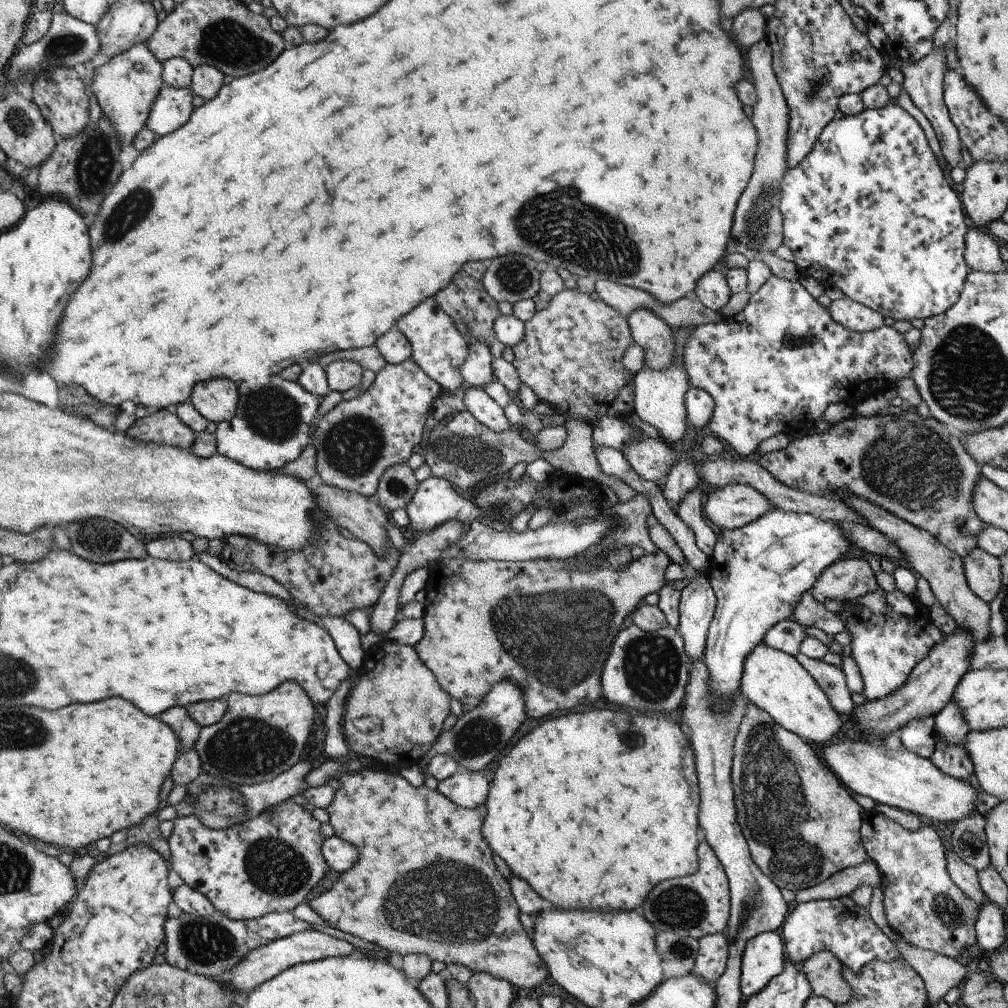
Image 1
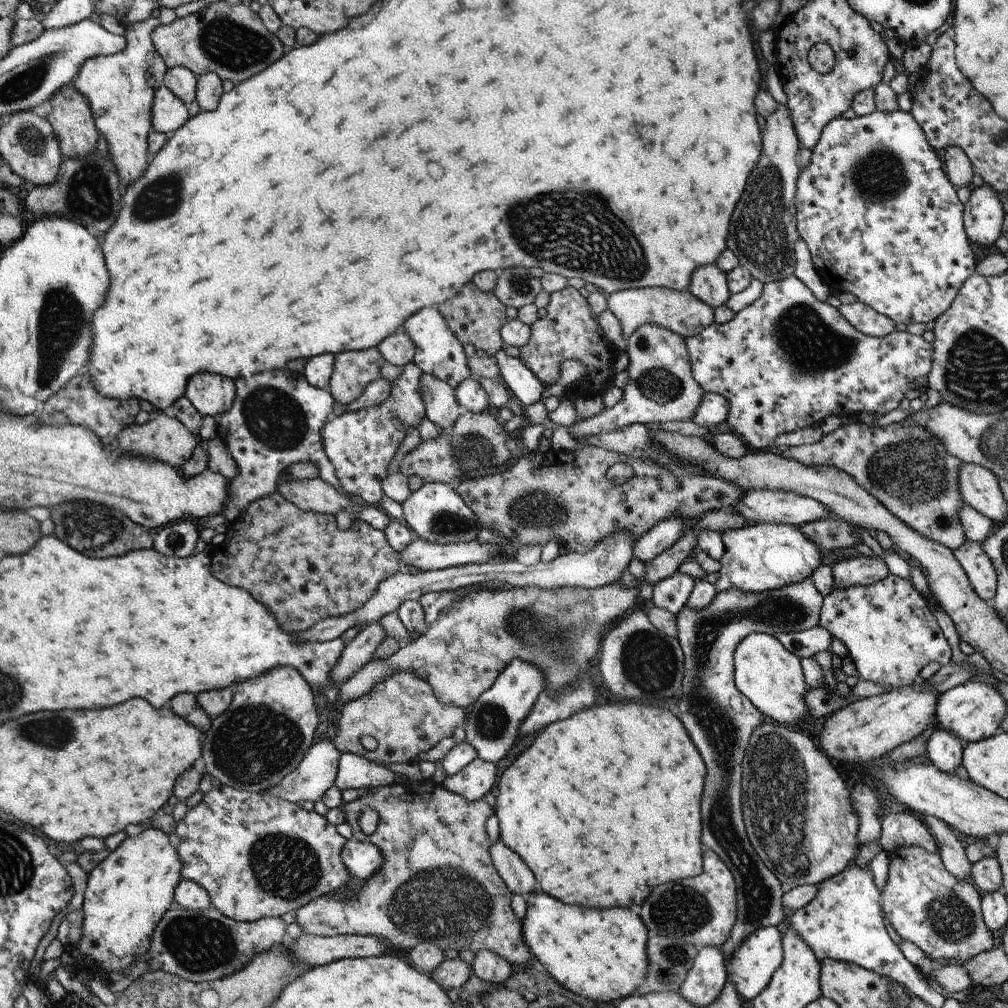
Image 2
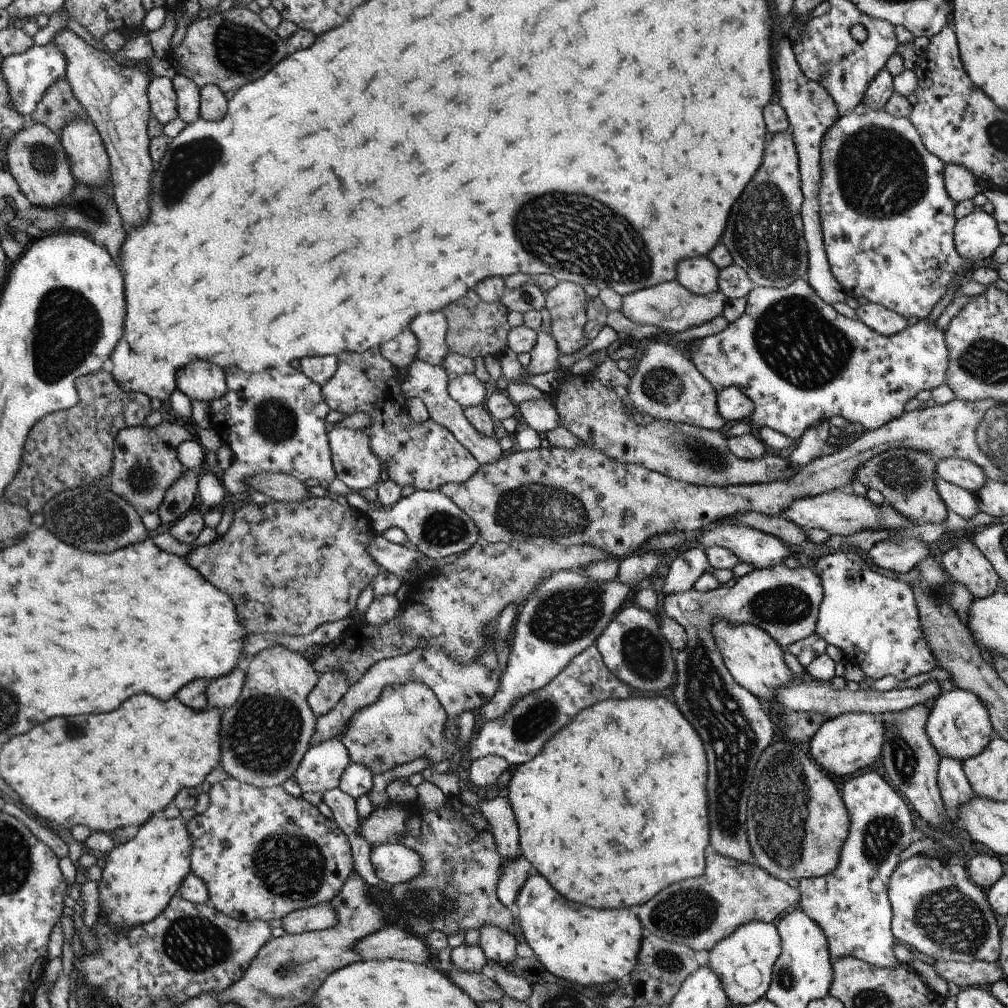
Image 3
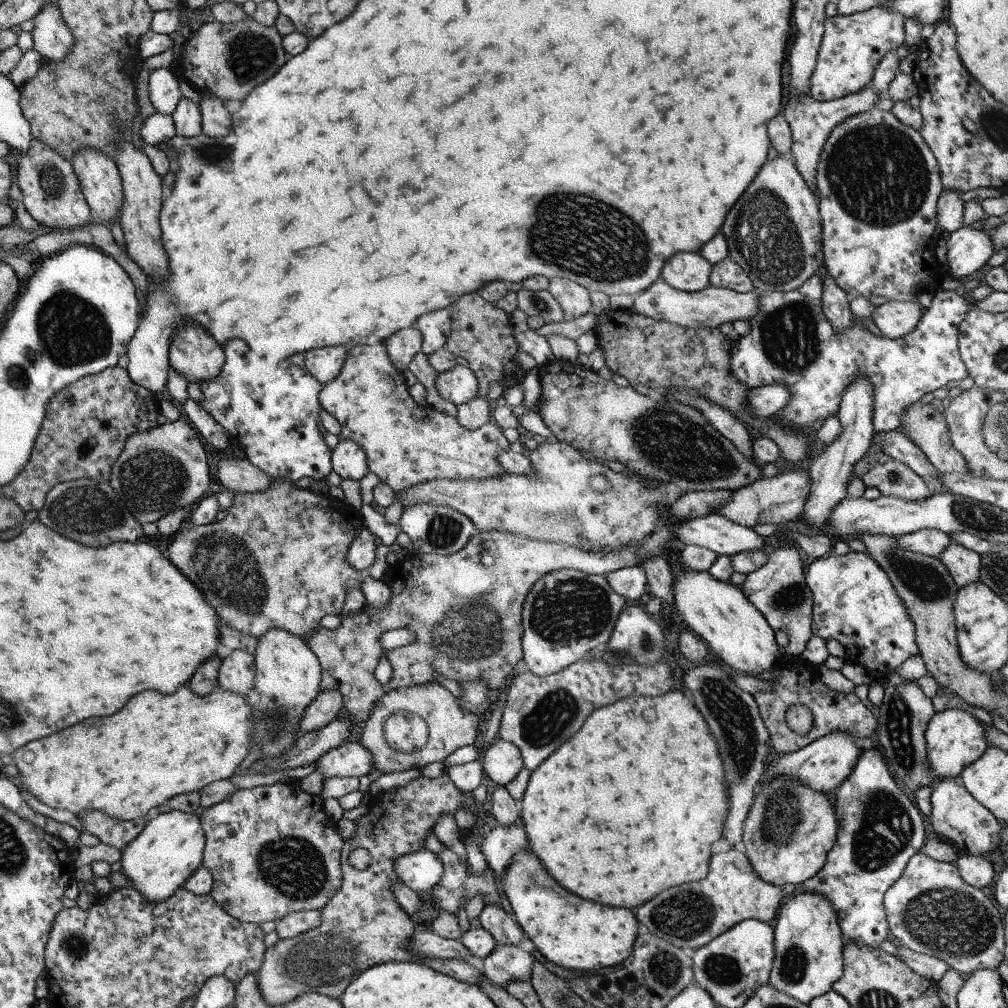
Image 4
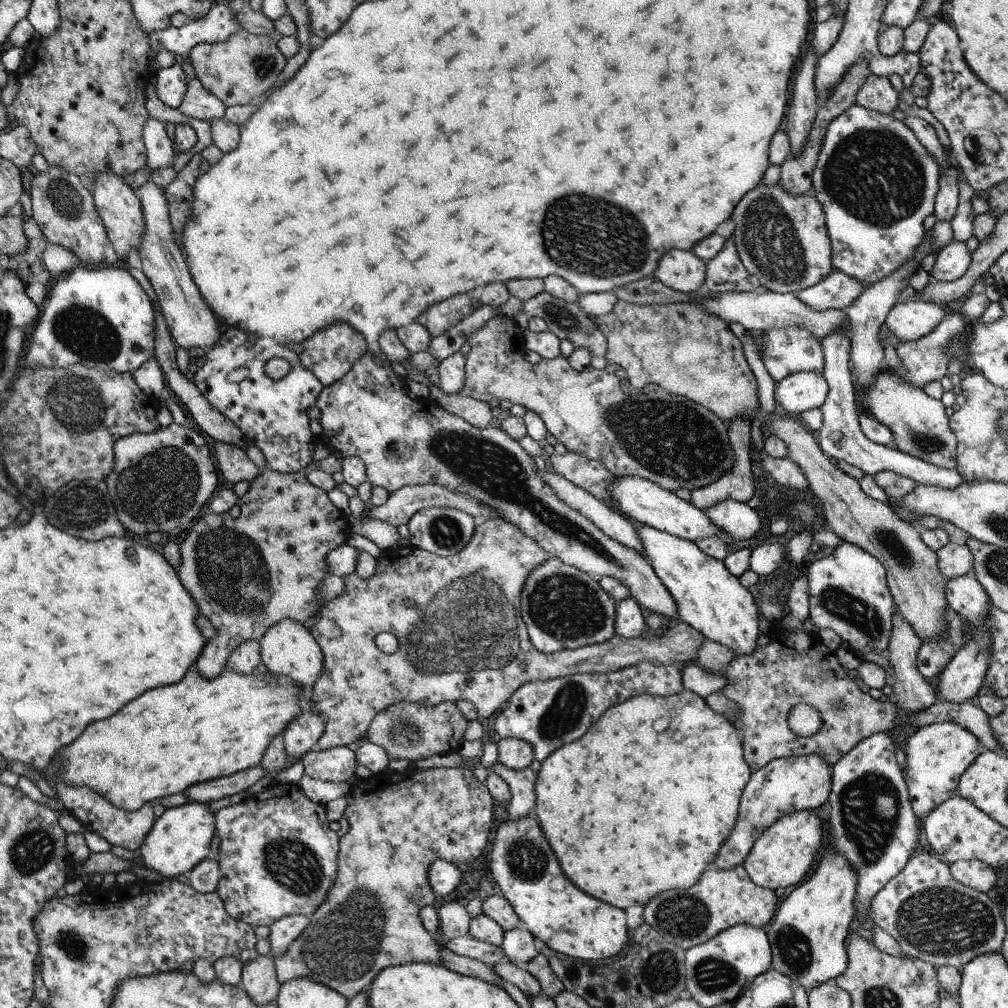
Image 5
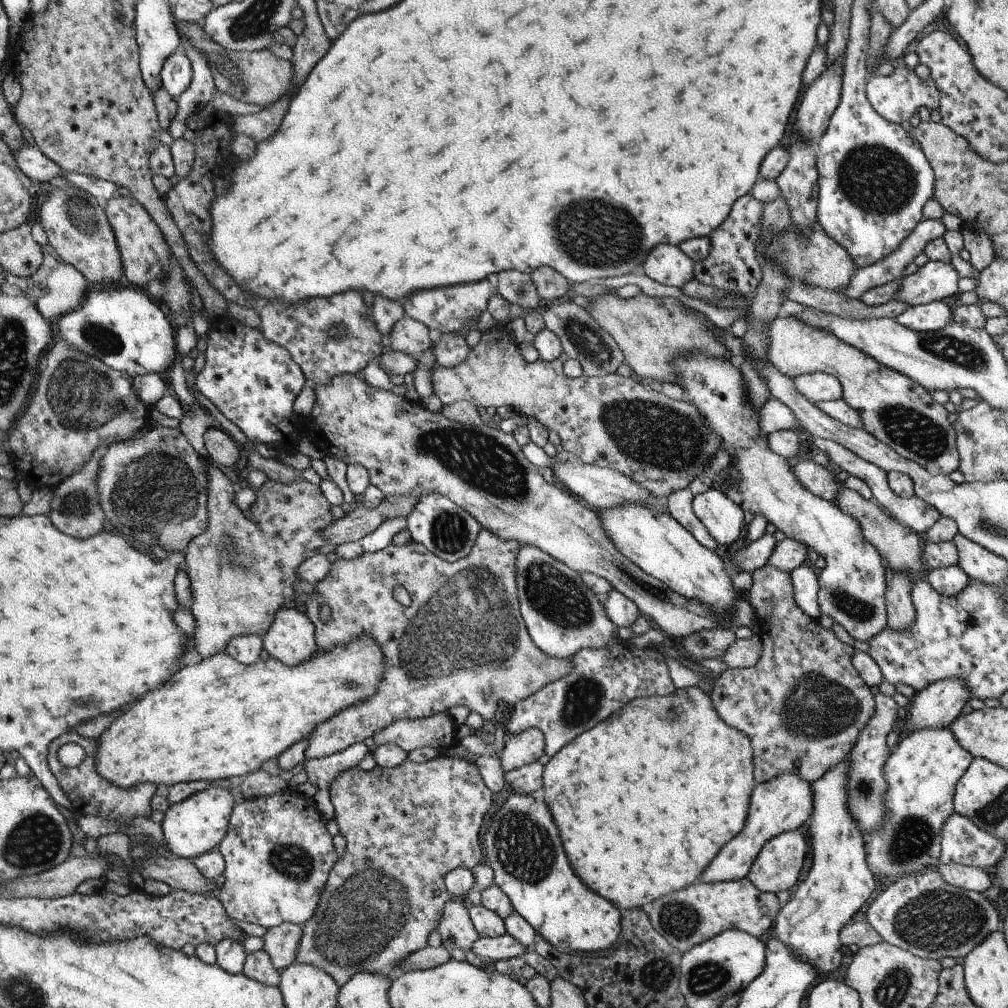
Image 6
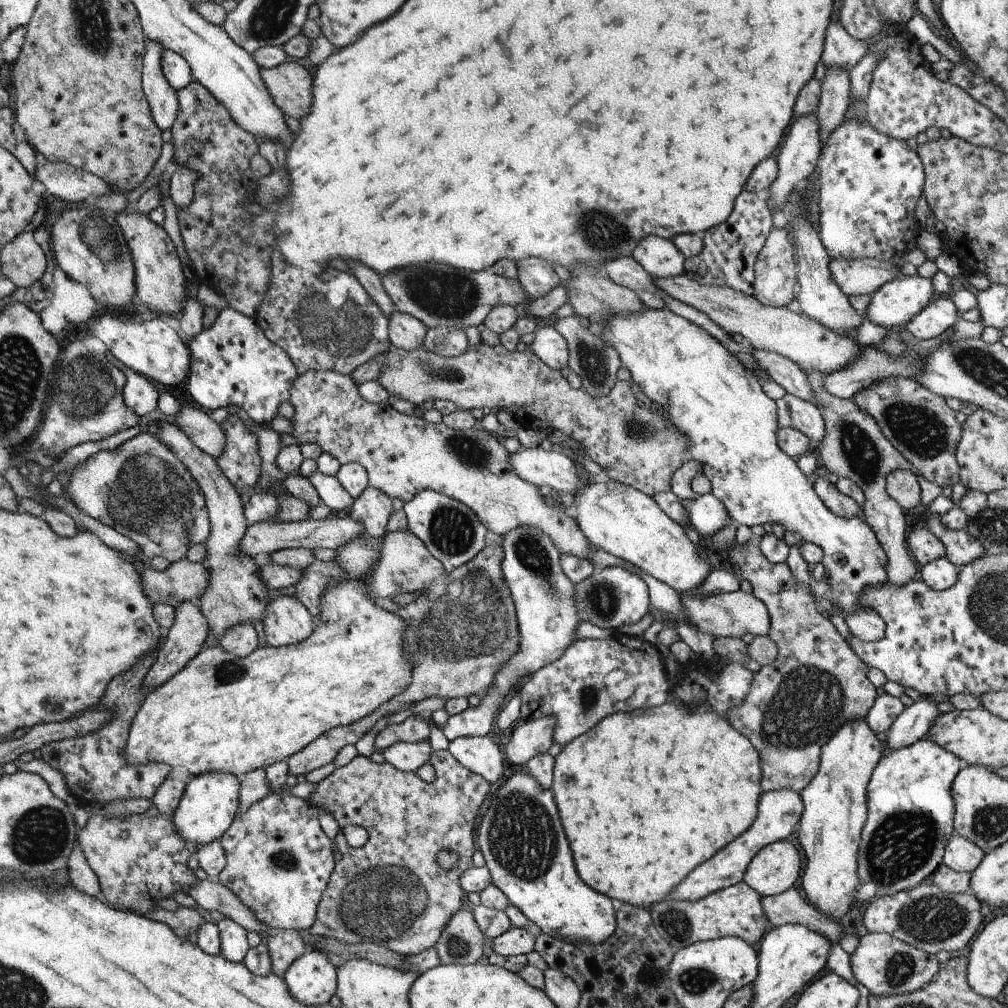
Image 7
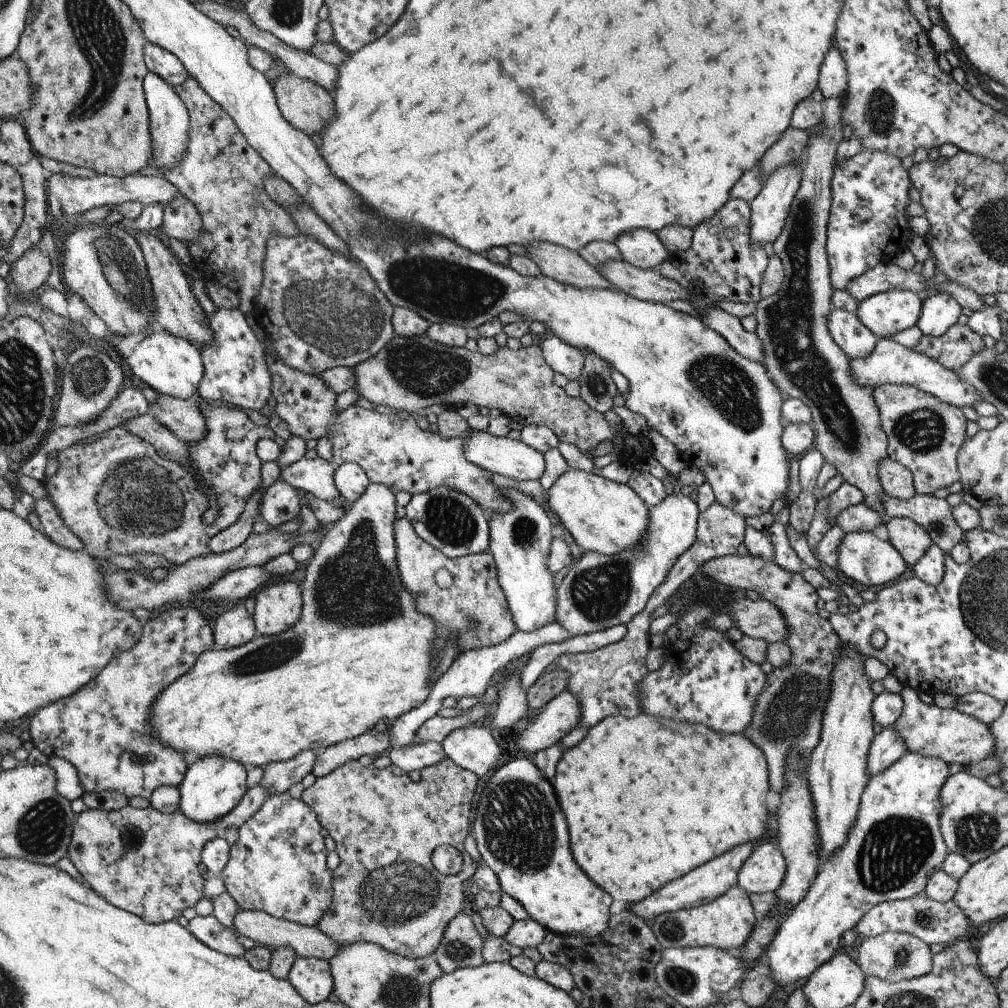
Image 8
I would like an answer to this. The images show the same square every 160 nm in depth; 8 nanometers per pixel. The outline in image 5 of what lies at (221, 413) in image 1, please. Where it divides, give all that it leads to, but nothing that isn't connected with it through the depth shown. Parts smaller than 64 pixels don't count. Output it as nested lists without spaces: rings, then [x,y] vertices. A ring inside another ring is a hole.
[[[138,173],[138,182],[134,185],[135,192],[141,199],[141,205],[145,213],[145,239],[139,244],[138,256],[142,263],[142,270],[153,286],[162,314],[171,337],[176,340],[179,347],[203,348],[208,351],[214,343],[220,339],[220,332],[210,308],[204,304],[204,298],[200,296],[188,266],[184,262],[184,251],[176,240],[176,230],[169,216],[169,204],[167,203],[164,189],[150,180],[146,173]]]

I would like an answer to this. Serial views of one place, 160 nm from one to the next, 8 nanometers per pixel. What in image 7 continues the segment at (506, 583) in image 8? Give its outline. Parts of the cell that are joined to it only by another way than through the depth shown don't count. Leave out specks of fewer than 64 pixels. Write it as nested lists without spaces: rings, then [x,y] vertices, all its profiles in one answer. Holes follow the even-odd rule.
[[[520,525],[502,536],[499,542],[504,549],[501,568],[512,592],[517,623],[521,631],[520,650],[497,672],[496,683],[488,695],[481,696],[478,706],[468,707],[459,714],[449,716],[440,728],[449,741],[458,737],[486,736],[510,690],[516,687],[523,677],[554,662],[570,647],[577,640],[575,630],[582,622],[575,608],[573,584],[560,566],[560,552],[543,530]]]

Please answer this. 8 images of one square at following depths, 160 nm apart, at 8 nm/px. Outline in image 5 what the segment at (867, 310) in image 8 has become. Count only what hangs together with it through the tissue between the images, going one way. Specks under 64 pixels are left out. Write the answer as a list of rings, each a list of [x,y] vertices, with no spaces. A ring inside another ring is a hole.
[[[954,240],[937,255],[936,262],[929,274],[931,281],[938,283],[947,283],[962,278],[972,260],[972,254],[968,252],[966,243],[957,243]]]

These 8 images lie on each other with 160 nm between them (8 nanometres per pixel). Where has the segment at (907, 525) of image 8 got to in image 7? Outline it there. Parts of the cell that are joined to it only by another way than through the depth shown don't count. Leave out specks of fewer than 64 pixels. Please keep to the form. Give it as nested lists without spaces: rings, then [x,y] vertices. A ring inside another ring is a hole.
[[[911,524],[907,530],[906,542],[912,558],[923,566],[946,554],[942,541],[922,524]]]

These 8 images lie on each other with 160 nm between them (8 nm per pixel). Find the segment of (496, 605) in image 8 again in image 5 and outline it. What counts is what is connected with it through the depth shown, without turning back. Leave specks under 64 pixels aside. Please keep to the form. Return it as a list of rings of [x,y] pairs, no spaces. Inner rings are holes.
[[[488,517],[482,524],[476,526],[476,534],[473,535],[472,542],[464,548],[464,550],[457,552],[456,555],[450,555],[447,557],[441,557],[433,552],[414,547],[390,547],[384,549],[380,556],[375,558],[376,570],[369,576],[369,579],[358,576],[355,572],[343,576],[345,582],[344,595],[337,596],[327,602],[326,605],[320,608],[320,616],[318,620],[314,622],[312,626],[312,633],[316,637],[318,644],[321,645],[322,652],[324,653],[323,671],[320,678],[309,690],[309,696],[312,703],[309,705],[310,712],[319,716],[323,720],[324,732],[318,741],[318,750],[326,750],[334,747],[343,747],[356,742],[356,740],[366,738],[370,726],[372,726],[373,720],[378,714],[386,710],[390,705],[408,701],[410,703],[416,703],[424,705],[426,707],[436,706],[443,702],[451,702],[456,704],[460,700],[466,700],[466,702],[472,702],[477,708],[477,716],[483,716],[490,718],[492,715],[498,714],[500,710],[509,702],[510,698],[516,694],[518,688],[523,684],[534,681],[549,681],[558,677],[565,677],[576,673],[607,673],[610,671],[620,670],[625,666],[632,666],[642,661],[658,661],[665,665],[687,664],[696,662],[697,652],[701,647],[701,644],[706,640],[702,633],[699,633],[696,629],[692,628],[690,624],[680,622],[677,627],[670,628],[664,639],[655,637],[644,639],[642,637],[636,637],[633,639],[627,639],[618,635],[614,635],[609,641],[602,644],[588,645],[577,649],[566,648],[555,653],[547,655],[542,651],[539,651],[534,645],[533,641],[529,639],[528,629],[526,628],[525,621],[521,615],[521,595],[524,592],[524,586],[528,576],[541,566],[542,563],[548,562],[550,556],[542,548],[541,544],[538,544],[533,538],[528,537],[518,527],[510,524],[508,521],[504,521],[498,517]],[[387,632],[397,636],[399,640],[398,650],[392,654],[386,654],[382,652],[375,643],[377,634]]]

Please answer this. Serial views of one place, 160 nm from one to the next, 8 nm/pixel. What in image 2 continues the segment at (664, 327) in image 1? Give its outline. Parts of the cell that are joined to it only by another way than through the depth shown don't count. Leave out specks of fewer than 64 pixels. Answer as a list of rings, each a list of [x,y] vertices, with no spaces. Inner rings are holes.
[[[642,325],[629,336],[626,351],[629,356],[628,383],[621,388],[622,400],[595,417],[576,420],[568,427],[574,439],[610,433],[632,423],[646,425],[693,420],[706,392],[693,377],[685,338],[660,325]]]

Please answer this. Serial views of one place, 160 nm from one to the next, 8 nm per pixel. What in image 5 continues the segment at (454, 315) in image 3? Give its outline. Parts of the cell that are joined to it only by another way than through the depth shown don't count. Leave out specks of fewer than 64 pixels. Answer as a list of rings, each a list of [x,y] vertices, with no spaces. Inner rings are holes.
[[[497,315],[496,317],[492,317],[486,324],[483,324],[480,330],[470,335],[468,342],[470,343],[471,350],[465,358],[465,381],[463,387],[459,390],[460,395],[463,397],[472,397],[485,403],[489,403],[492,397],[494,397],[498,398],[498,400],[510,400],[512,404],[524,406],[527,411],[535,412],[542,418],[548,432],[556,438],[557,442],[562,442],[567,451],[572,451],[573,453],[585,456],[587,459],[601,462],[615,477],[619,477],[620,475],[637,476],[651,480],[659,484],[663,489],[668,489],[669,491],[681,487],[693,491],[694,489],[705,487],[711,482],[718,480],[718,478],[725,472],[728,472],[730,467],[733,466],[735,457],[731,450],[731,442],[728,438],[727,428],[724,426],[722,419],[705,406],[686,397],[670,394],[662,387],[648,388],[642,391],[642,393],[639,393],[637,390],[634,390],[632,386],[626,387],[621,382],[620,377],[616,376],[615,373],[606,372],[605,369],[598,370],[590,366],[581,371],[574,370],[570,366],[568,359],[561,354],[553,359],[547,359],[542,363],[528,363],[524,357],[523,330],[523,327],[518,326],[514,320],[506,316]]]

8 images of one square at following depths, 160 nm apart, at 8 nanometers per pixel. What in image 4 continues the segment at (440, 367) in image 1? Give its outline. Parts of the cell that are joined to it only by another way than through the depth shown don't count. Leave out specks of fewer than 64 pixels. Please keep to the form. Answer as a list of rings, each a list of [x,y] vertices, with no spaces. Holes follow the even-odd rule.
[[[439,310],[422,315],[415,326],[423,336],[421,352],[426,356],[436,353],[449,340],[452,331],[452,313],[449,310]]]

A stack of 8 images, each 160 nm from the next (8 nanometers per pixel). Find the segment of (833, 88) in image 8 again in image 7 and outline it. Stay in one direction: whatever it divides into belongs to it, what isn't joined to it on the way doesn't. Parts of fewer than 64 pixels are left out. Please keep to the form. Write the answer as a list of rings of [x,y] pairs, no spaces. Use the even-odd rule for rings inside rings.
[[[831,21],[826,28],[821,60],[827,70],[839,67],[850,72],[851,68],[854,68],[856,63],[870,50],[867,44],[873,40],[857,41],[844,30],[839,21]]]

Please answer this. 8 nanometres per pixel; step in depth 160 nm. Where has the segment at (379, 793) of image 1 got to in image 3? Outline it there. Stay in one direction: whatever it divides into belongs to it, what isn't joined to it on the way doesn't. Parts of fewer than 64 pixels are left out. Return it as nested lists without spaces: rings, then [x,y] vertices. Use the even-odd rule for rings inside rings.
[[[460,797],[447,798],[446,805],[439,812],[422,808],[417,800],[405,806],[411,815],[405,836],[398,844],[416,849],[421,854],[423,873],[411,882],[388,886],[387,889],[391,897],[396,898],[396,904],[402,904],[408,914],[412,906],[412,933],[425,938],[429,932],[440,931],[449,937],[458,930],[466,933],[470,928],[480,930],[496,925],[513,934],[515,910],[502,904],[497,896],[502,856],[490,834],[488,818],[470,808]],[[317,904],[313,907],[292,911],[282,918],[282,927],[288,935],[316,932],[332,928],[338,922],[332,904]]]

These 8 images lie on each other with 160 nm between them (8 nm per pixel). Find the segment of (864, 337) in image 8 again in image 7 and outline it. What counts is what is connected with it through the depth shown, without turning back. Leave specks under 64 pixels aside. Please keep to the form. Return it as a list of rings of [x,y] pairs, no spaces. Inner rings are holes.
[[[796,190],[789,197],[789,201],[784,208],[789,221],[788,225],[793,228],[793,232],[790,233],[790,240],[796,254],[797,287],[795,306],[800,312],[819,322],[828,330],[833,330],[840,336],[850,337],[854,340],[855,330],[863,323],[864,316],[850,304],[847,294],[844,294],[838,284],[835,284],[829,267],[831,263],[830,256],[820,240],[818,229],[814,229],[813,225],[807,220],[810,211],[805,206],[803,197],[800,197]]]

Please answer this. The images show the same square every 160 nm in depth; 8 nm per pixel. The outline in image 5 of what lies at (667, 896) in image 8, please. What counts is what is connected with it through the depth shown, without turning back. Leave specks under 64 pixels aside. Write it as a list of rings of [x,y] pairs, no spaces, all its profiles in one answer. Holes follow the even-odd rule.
[[[806,755],[776,759],[752,772],[741,796],[735,827],[722,843],[714,866],[719,869],[733,869],[738,865],[743,866],[752,850],[752,845],[779,818],[790,813],[813,811],[818,806],[822,806],[830,796],[831,768],[821,756]]]

